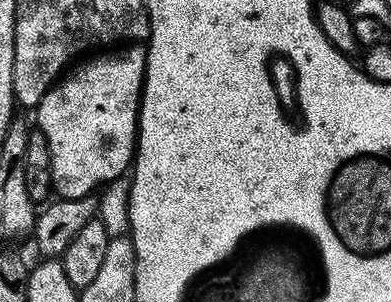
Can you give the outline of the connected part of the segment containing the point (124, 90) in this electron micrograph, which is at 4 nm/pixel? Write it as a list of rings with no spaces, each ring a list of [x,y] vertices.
[[[128,45],[97,55],[100,55],[97,59],[85,58],[85,63],[77,71],[69,70],[63,78],[53,83],[34,111],[40,122],[37,123],[38,130],[46,137],[50,149],[52,185],[61,199],[77,199],[93,194],[125,174],[134,162],[136,133],[140,125],[140,94],[144,92],[144,70],[148,64],[147,50],[140,45]]]

